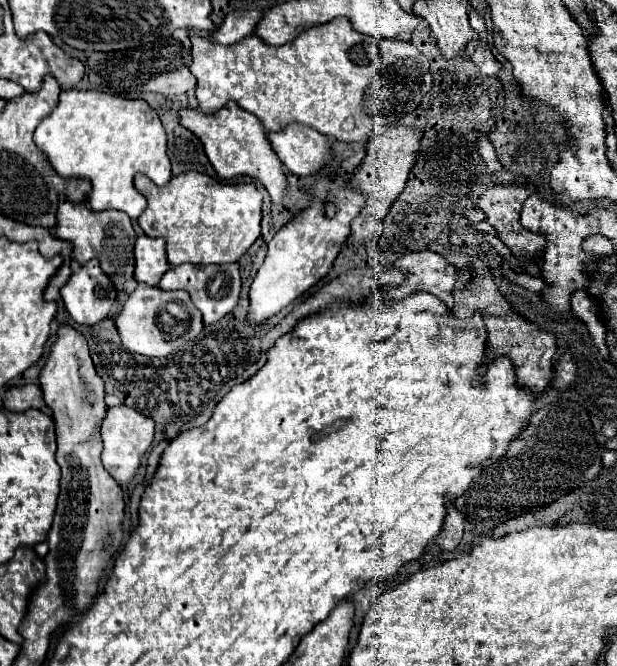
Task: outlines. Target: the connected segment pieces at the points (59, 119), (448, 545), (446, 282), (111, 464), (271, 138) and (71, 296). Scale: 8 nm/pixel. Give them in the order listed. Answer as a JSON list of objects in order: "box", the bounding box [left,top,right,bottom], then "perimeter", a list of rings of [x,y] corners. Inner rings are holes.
[{"box":[35,89,171,215],"perimeter":[[[95,89],[61,91],[55,113],[43,117],[35,131],[35,143],[59,175],[83,177],[91,182],[89,205],[96,211],[115,209],[127,215],[140,213],[142,203],[147,200],[135,189],[135,173],[147,175],[157,185],[165,185],[171,179],[171,163],[165,153],[165,129],[157,113],[141,99],[125,99]]]},{"box":[437,503,463,549],"perimeter":[[[447,503],[449,511],[445,515],[445,521],[443,521],[443,529],[441,533],[437,535],[437,543],[441,545],[441,549],[455,549],[463,537],[463,515],[457,515],[453,513],[455,511],[455,505],[453,503]]]},{"box":[385,249,457,309],"perimeter":[[[423,249],[423,251],[411,251],[399,259],[393,261],[393,267],[407,271],[405,281],[401,285],[387,287],[385,293],[393,301],[401,301],[403,297],[409,297],[413,293],[427,291],[441,299],[447,309],[453,307],[453,285],[457,279],[457,269],[439,253]]]},{"box":[101,405,153,483],"perimeter":[[[127,405],[109,407],[107,415],[103,419],[103,425],[101,425],[101,437],[105,443],[103,455],[101,455],[105,469],[113,475],[113,479],[117,483],[129,483],[133,479],[133,475],[137,473],[143,453],[153,443],[153,419],[137,413],[135,409],[127,407]]]},{"box":[267,123,331,177],"perimeter":[[[301,123],[287,125],[287,129],[281,131],[269,131],[267,141],[283,167],[299,177],[319,171],[331,157],[325,135]]]},{"box":[61,259,117,325],"perimeter":[[[97,259],[85,263],[61,289],[65,311],[79,325],[95,325],[103,321],[109,315],[115,297],[117,291],[107,273],[101,271]]]}]

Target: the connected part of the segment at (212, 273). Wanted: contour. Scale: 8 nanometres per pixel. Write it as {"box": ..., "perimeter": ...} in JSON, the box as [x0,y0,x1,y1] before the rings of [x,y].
{"box":[159,265,241,327],"perimeter":[[[179,265],[171,267],[159,281],[159,287],[165,291],[177,291],[183,289],[189,293],[193,305],[201,311],[203,325],[209,327],[223,319],[227,313],[231,313],[237,307],[239,301],[239,289],[241,289],[241,277],[239,277],[239,265],[209,265],[209,267],[193,267],[193,265]]]}

